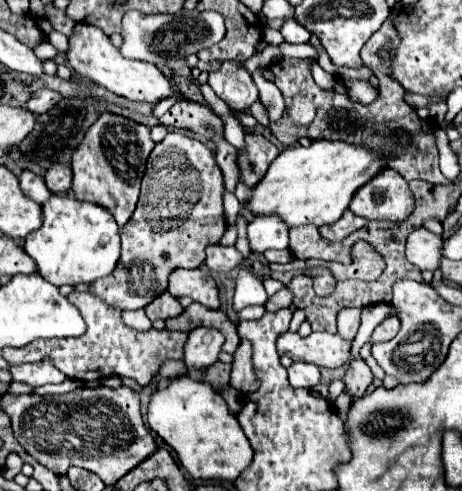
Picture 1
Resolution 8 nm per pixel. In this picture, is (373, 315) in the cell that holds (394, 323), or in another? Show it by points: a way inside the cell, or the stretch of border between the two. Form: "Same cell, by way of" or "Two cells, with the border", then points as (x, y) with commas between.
Two cells, with the border (371, 341), (372, 332), (374, 332), (374, 330), (390, 315)

